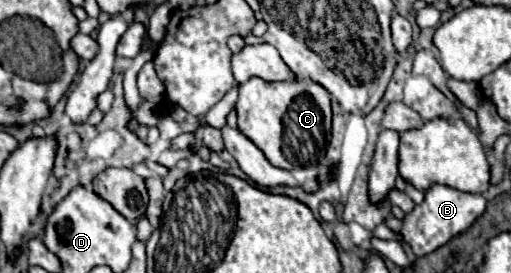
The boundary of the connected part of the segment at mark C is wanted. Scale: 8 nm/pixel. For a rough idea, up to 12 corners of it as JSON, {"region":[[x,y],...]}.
{"region":[[240,85],[238,129],[280,169],[320,163],[330,93]]}

